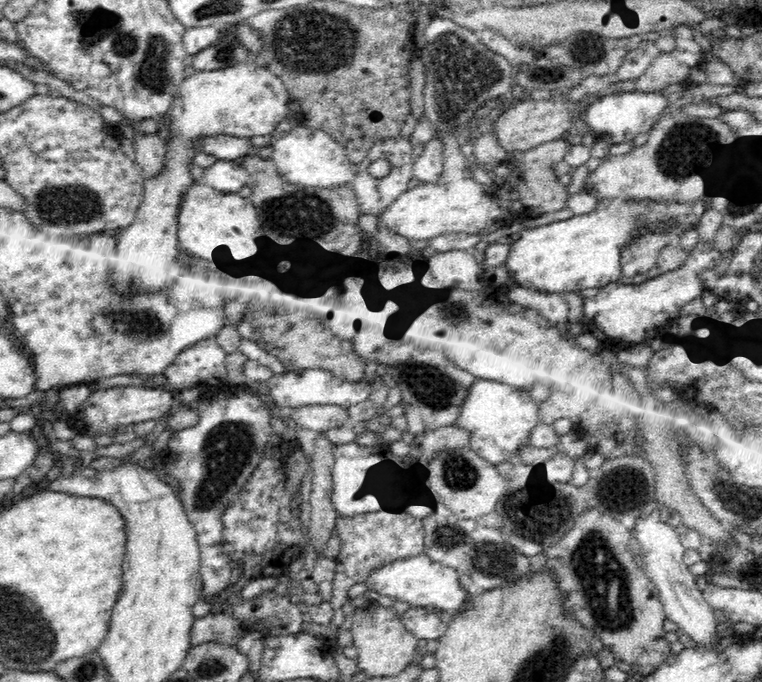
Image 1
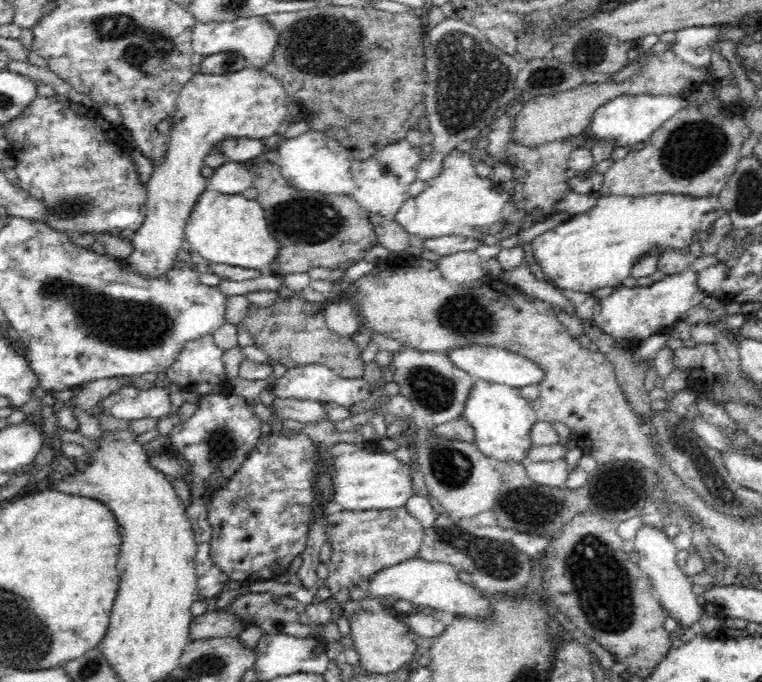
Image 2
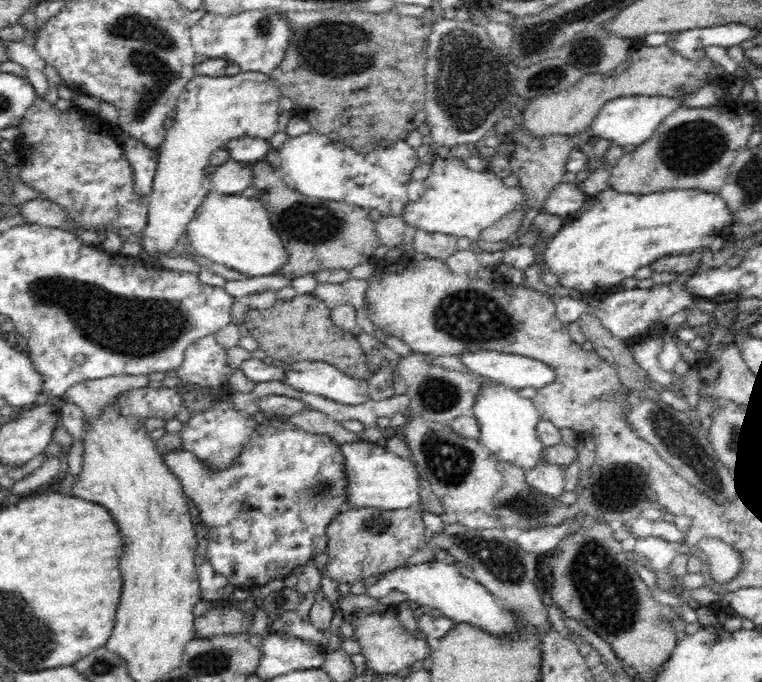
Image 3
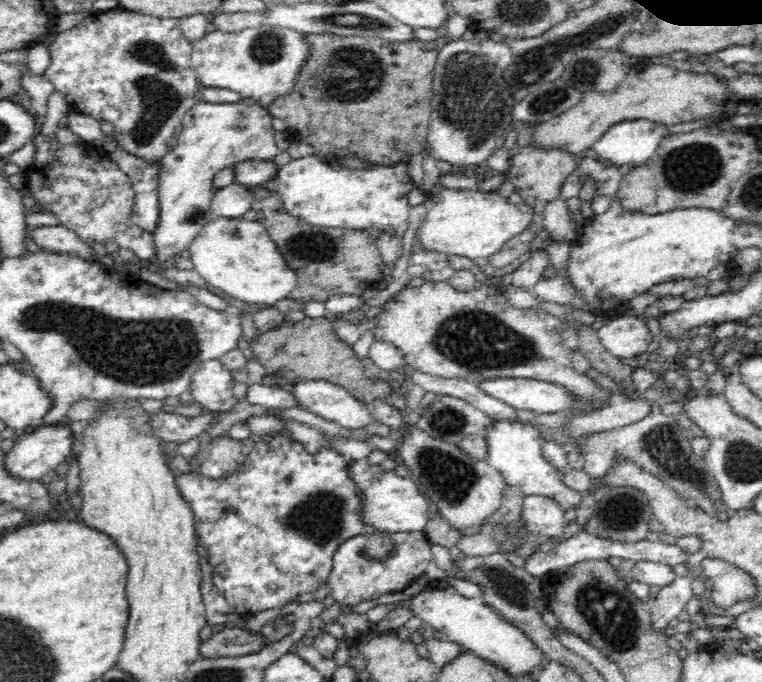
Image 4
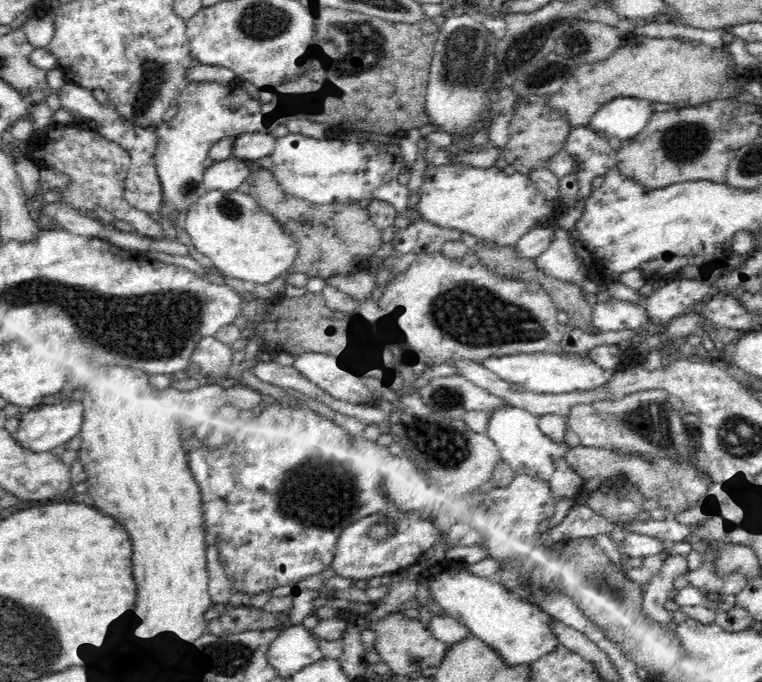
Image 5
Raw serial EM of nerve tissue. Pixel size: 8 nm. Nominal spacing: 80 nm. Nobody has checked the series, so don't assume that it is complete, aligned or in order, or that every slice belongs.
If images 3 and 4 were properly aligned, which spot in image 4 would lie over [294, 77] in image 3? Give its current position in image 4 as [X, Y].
[295, 100]

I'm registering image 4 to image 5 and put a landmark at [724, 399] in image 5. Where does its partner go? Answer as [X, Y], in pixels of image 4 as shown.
[731, 423]

